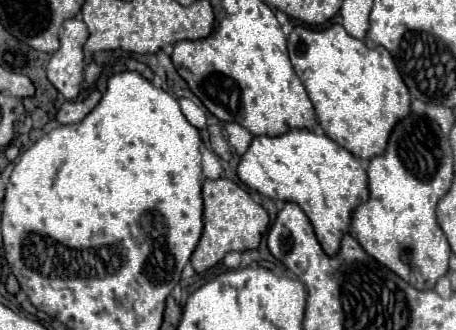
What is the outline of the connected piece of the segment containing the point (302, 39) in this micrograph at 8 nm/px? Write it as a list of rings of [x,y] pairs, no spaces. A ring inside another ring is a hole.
[[[339,24],[329,26],[327,30],[295,26],[287,40],[287,48],[295,74],[301,78],[325,134],[331,140],[337,140],[337,144],[349,150],[355,158],[371,160],[373,156],[381,156],[381,152],[385,152],[385,144],[389,142],[389,132],[395,128],[397,120],[411,114],[411,96],[391,54],[381,46],[373,50],[367,48],[361,40],[349,36]]]

